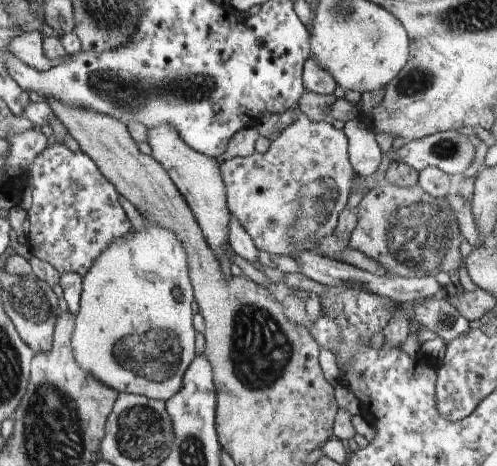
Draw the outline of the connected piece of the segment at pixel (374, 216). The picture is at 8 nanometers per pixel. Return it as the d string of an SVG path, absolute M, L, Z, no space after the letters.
M387 182L375 183L356 209L358 221L349 239L349 247L372 258L396 277L436 277L443 271L449 273L462 266L459 247L464 241L451 208L446 198L429 196L418 184L401 188Z

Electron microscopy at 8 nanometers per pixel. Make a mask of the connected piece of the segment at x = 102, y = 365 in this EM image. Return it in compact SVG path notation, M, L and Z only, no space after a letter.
M144 220L145 231L130 232L114 240L105 250L98 260L89 269L88 274L84 277L84 290L81 292L80 310L76 316L76 330L73 332L73 354L77 358L78 365L93 376L96 376L103 384L109 388L115 389L119 394L133 393L166 402L177 394L184 382L185 373L188 371L190 364L194 361L194 326L192 326L192 308L190 304L194 302L193 284L190 284L189 276L189 258L185 252L185 246L181 241L166 228L154 226L148 220Z

